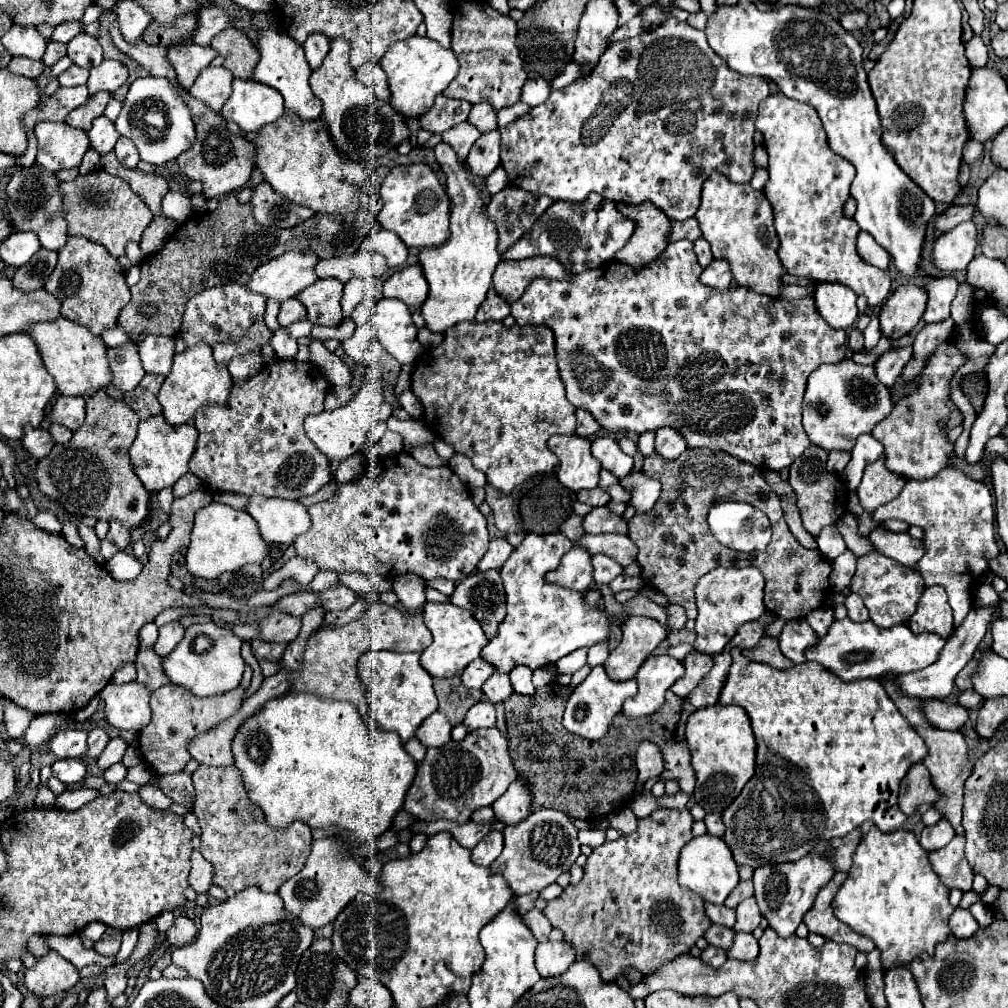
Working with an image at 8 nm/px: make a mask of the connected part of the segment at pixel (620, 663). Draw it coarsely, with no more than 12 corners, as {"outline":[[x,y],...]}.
{"outline":[[651,617],[623,623],[623,639],[603,663],[609,679],[629,681],[665,641]]}

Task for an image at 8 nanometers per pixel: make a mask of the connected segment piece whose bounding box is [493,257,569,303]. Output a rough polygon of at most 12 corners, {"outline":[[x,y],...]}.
{"outline":[[553,257],[501,261],[495,291],[517,301],[535,277],[567,279]]}

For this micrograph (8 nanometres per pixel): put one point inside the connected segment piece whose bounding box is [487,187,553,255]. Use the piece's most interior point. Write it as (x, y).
(513, 212)

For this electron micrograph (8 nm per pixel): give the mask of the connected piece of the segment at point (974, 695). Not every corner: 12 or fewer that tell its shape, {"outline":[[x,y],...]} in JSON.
{"outline":[[973,689],[959,693],[963,707],[977,707],[983,697]]}

